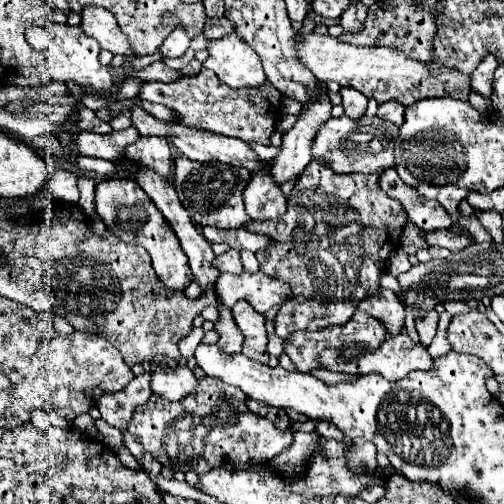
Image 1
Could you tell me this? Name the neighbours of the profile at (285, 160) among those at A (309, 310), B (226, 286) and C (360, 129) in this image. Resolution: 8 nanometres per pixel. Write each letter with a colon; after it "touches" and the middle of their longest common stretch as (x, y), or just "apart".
A: touches (304, 168)
B: apart
C: touches (315, 135)

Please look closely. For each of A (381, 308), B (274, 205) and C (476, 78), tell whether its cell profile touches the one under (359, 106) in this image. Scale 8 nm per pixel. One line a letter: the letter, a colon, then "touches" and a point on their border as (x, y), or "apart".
A: apart
B: apart
C: apart

